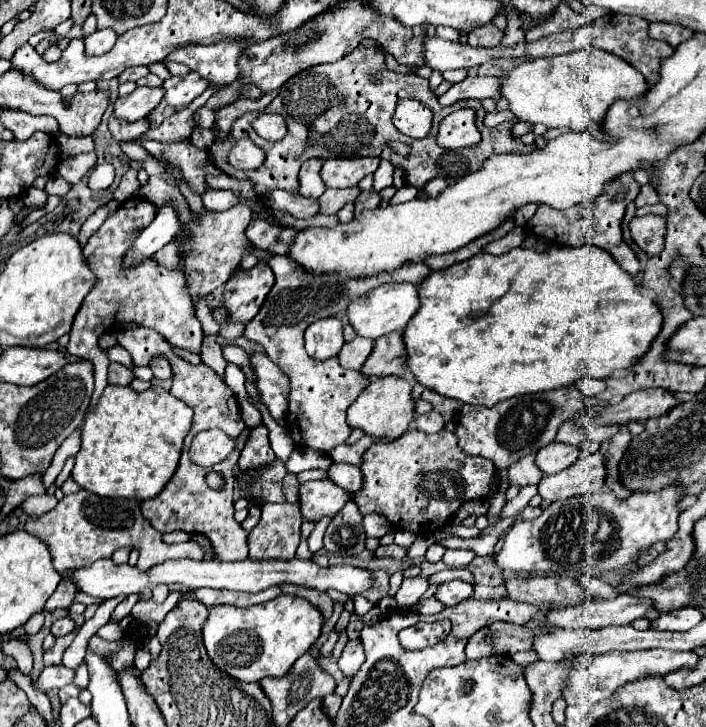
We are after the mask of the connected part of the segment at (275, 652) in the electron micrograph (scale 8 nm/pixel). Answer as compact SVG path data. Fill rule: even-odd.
M290 594L250 608L214 606L202 628L204 646L212 662L240 682L260 682L268 676L282 678L320 636L324 616L314 608L308 600Z

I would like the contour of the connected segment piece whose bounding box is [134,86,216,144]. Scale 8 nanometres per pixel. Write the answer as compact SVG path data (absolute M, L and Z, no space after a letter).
M208 86L192 104L188 104L184 110L180 110L178 114L172 114L170 118L166 118L158 128L150 128L148 132L144 132L134 142L141 144L145 139L160 140L160 142L176 142L176 140L189 139L195 128L193 119L194 112L206 104L206 100L214 94L214 86Z

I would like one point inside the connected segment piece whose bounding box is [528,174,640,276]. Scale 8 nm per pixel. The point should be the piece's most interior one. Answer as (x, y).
(598, 223)

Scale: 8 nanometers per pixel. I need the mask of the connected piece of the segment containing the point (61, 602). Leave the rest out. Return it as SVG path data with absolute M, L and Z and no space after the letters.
M62 578L62 582L58 584L58 588L54 590L54 594L46 600L46 610L56 610L56 608L70 608L76 596L76 586L72 586L72 582L68 582L66 578Z

